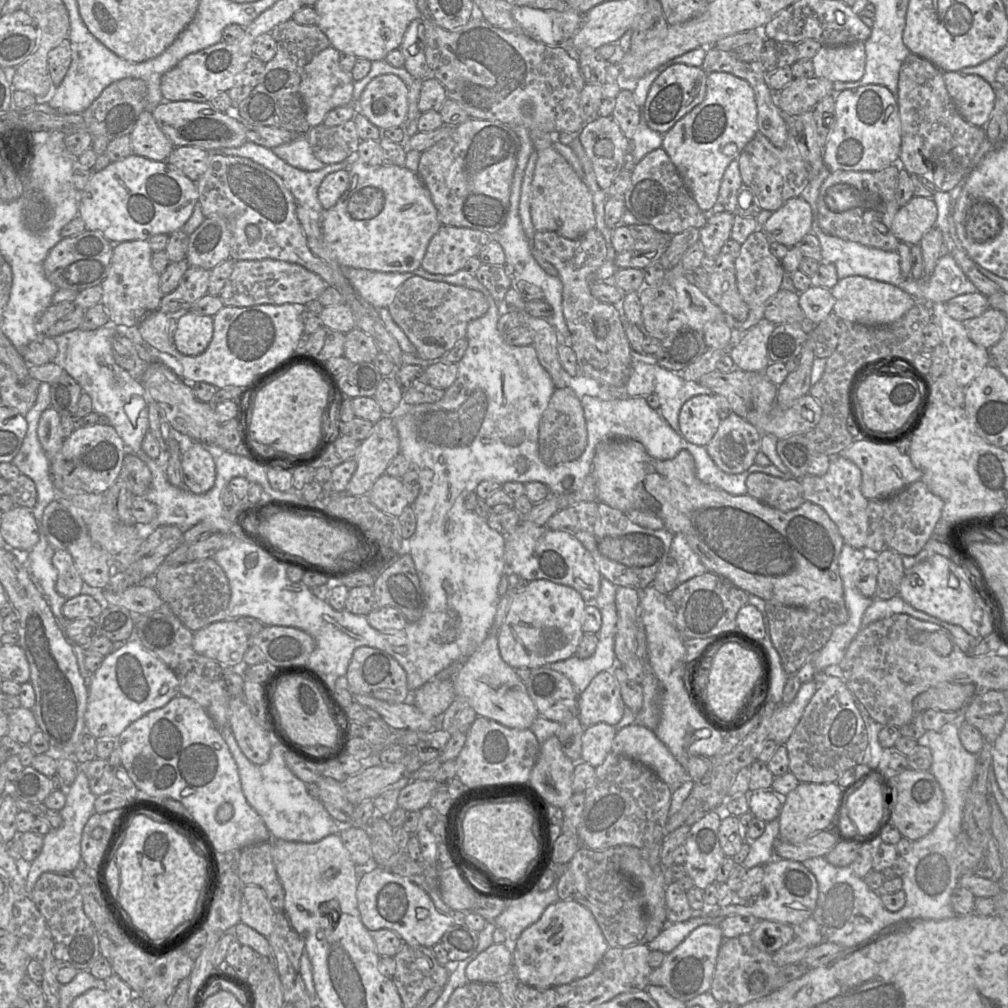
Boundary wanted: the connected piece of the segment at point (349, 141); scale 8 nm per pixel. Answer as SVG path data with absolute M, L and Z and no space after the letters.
M353 119L333 127L321 123L311 127L306 137L314 156L325 165L340 163L356 154L360 142Z

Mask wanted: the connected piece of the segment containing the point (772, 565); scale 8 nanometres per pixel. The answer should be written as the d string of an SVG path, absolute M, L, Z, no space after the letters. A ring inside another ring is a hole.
M626 438L601 441L595 449L591 473L595 478L598 501L624 513L642 510L657 515L662 519L664 528L673 534L684 535L708 571L766 602L813 610L827 618L833 627L847 621L848 612L838 568L844 540L836 524L819 505L805 501L798 508L784 512L747 493L729 494L697 477L694 458L687 450L681 450L672 459L659 460L650 456L641 442Z

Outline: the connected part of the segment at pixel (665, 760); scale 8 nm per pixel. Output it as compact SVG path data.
M635 723L617 730L611 752L646 765L672 791L691 779L685 768L658 739L654 731L640 724Z

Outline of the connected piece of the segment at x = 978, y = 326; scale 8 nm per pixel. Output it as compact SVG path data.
M991 307L980 316L961 322L963 322L969 338L986 349L990 349L1000 340L1007 327L1006 316Z

